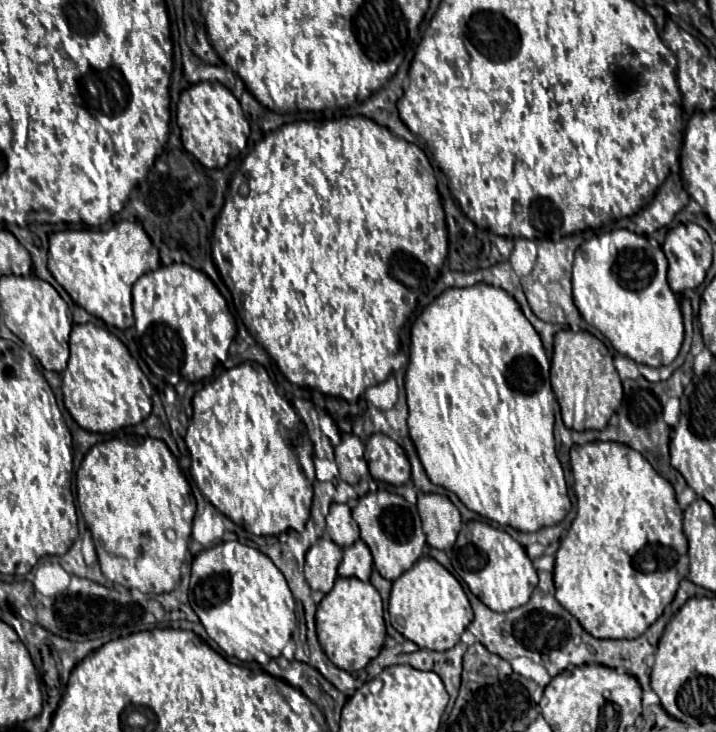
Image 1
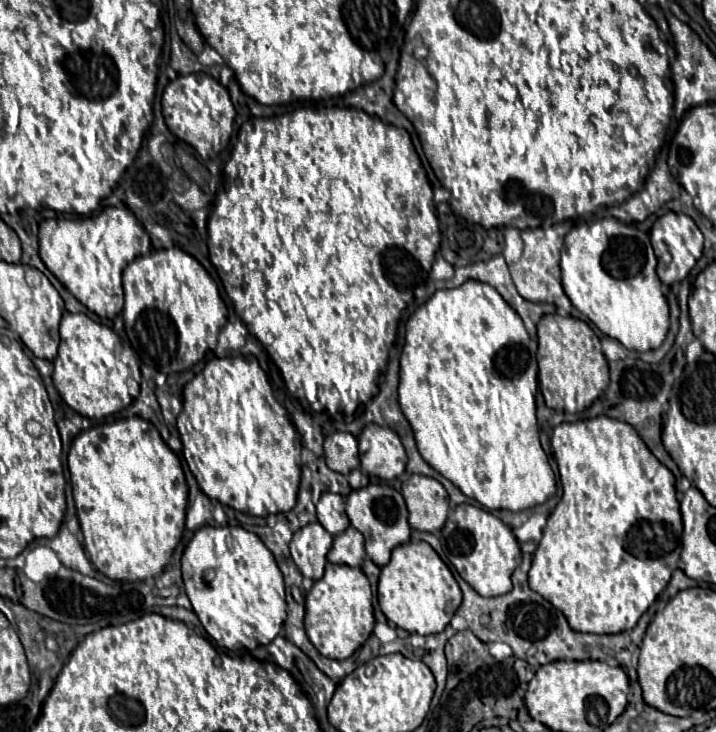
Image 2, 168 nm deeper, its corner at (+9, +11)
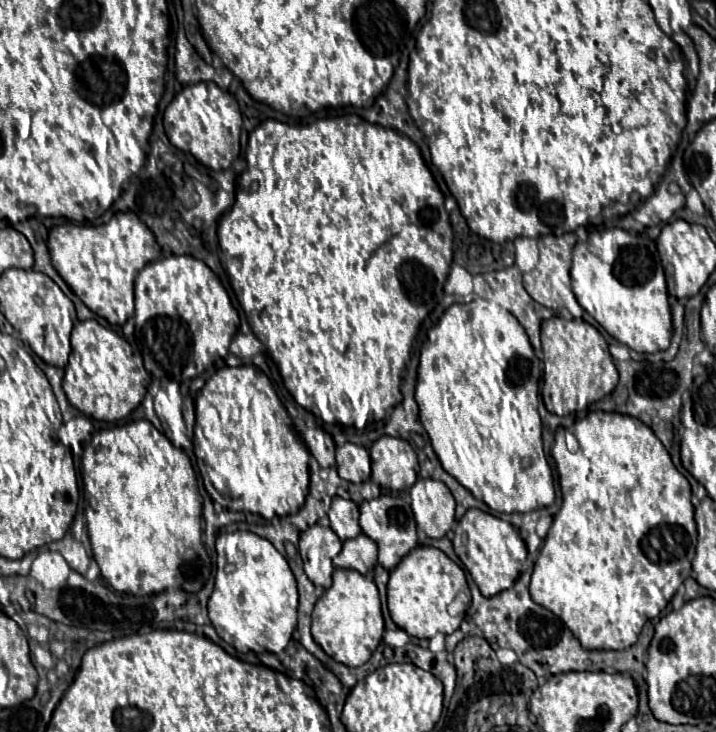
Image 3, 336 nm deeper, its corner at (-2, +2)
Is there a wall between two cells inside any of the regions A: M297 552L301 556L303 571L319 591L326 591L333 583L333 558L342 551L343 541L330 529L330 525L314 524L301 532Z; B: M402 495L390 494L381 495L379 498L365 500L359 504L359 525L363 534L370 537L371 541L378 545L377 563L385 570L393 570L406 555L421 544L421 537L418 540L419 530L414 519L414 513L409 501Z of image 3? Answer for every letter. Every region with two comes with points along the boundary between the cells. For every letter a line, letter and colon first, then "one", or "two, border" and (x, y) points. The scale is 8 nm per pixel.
A: one
B: one

